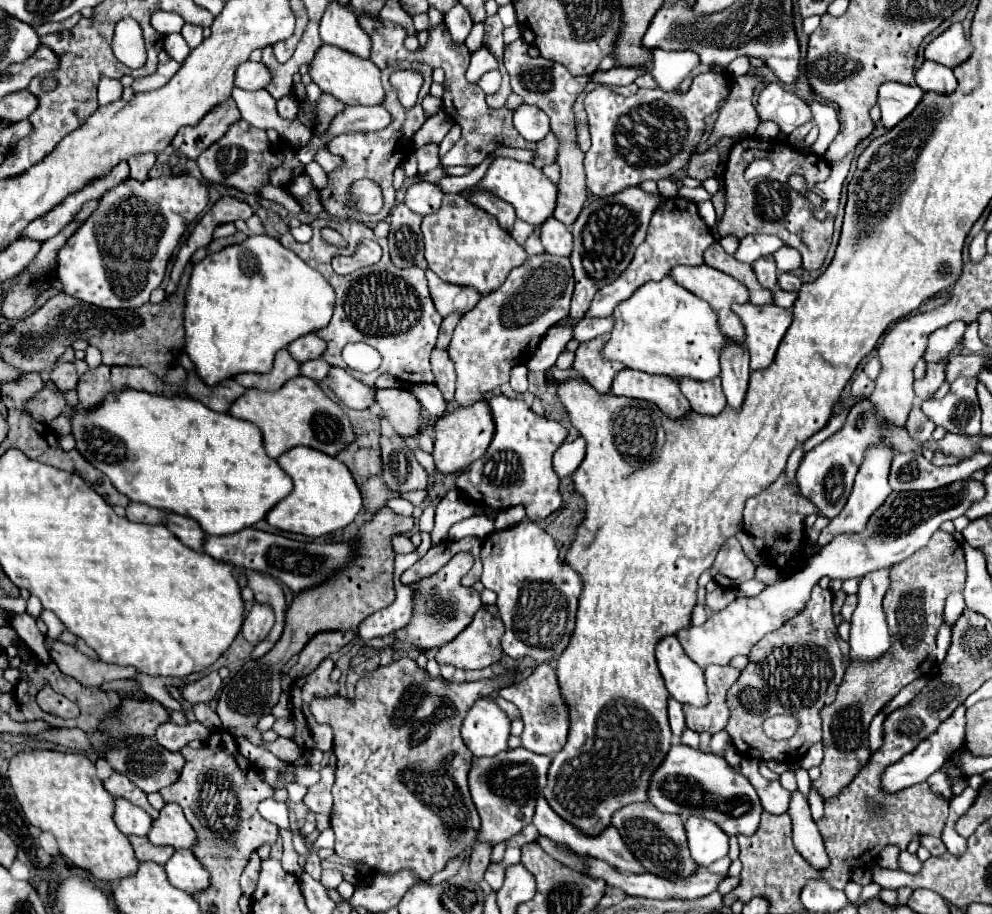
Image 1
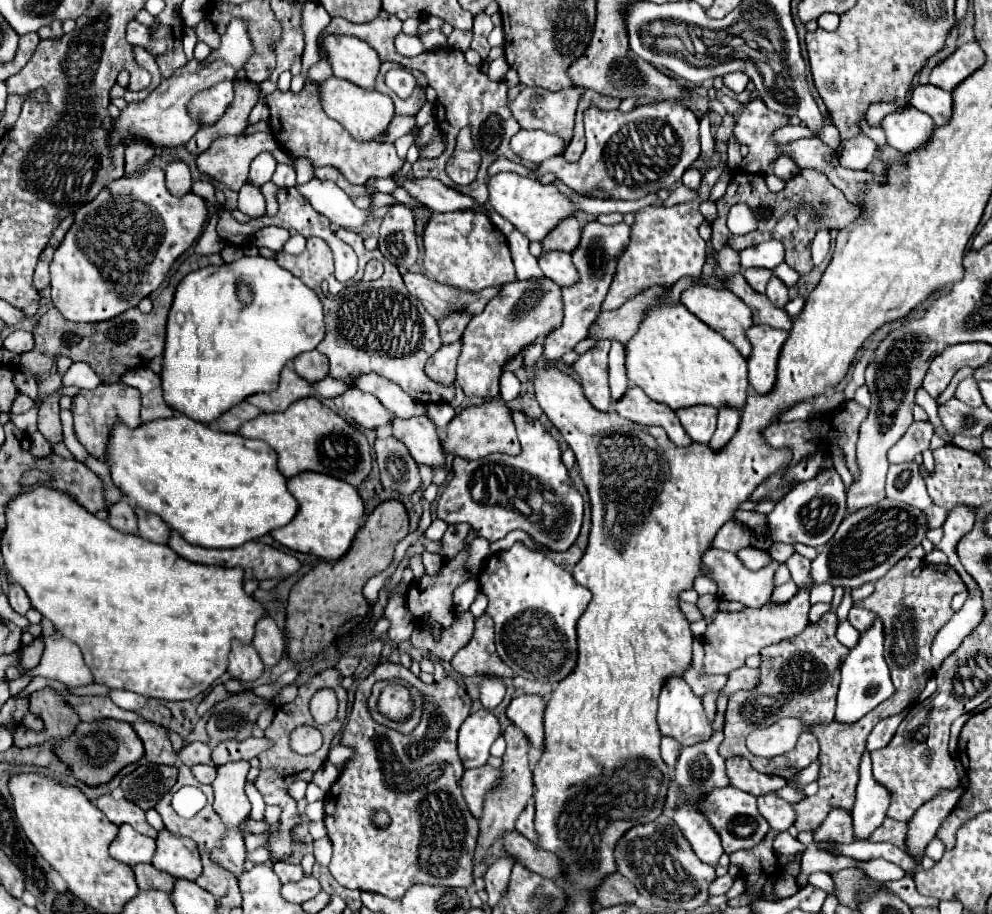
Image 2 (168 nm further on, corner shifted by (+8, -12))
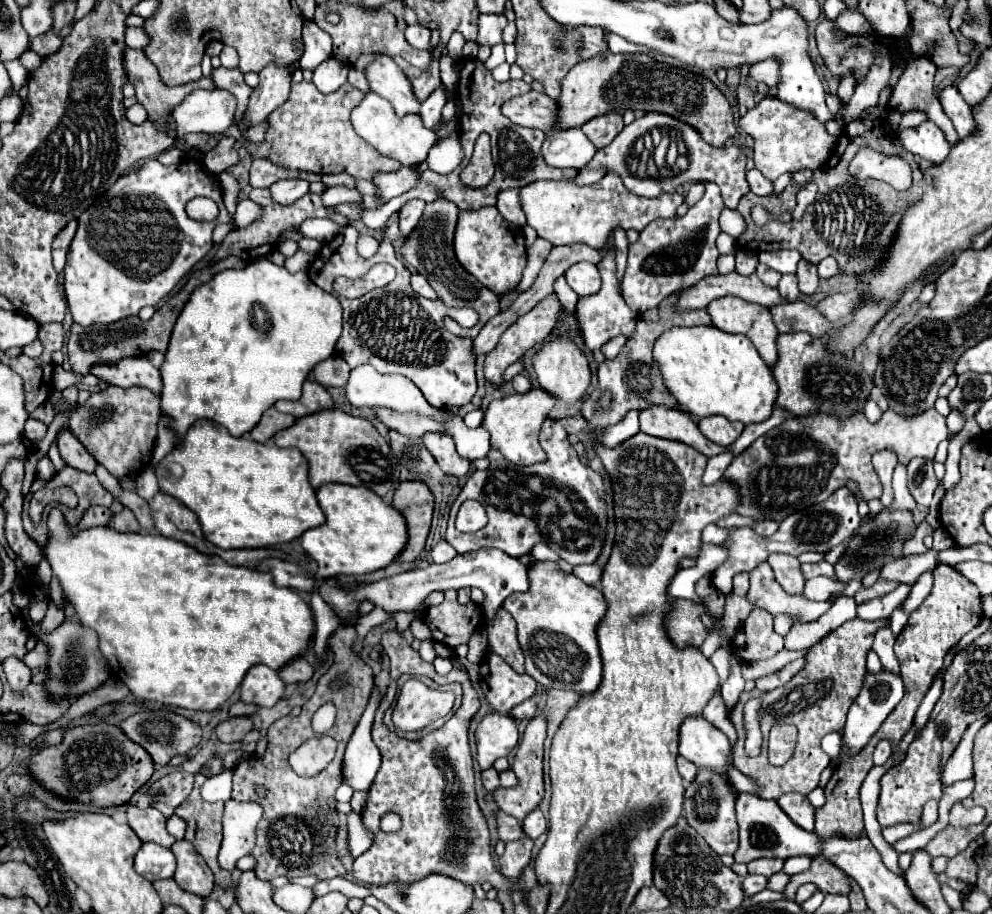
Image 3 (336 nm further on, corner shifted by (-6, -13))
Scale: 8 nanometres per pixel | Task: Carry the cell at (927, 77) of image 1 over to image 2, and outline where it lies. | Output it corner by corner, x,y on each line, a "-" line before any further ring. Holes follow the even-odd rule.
917,84
911,92
909,102
917,110
927,112
937,126
943,126
951,118
951,94
933,84

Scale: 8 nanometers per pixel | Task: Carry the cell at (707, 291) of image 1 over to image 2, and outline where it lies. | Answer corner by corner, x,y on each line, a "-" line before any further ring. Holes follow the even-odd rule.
691,286
681,294
681,302
687,306
689,312
693,312
699,320
703,320
707,326
711,326
715,332
725,336
733,346
739,348
741,356
751,354
751,344
745,338
745,328
753,324
751,320
751,310
747,304
743,304
733,292
727,288
707,288
707,286

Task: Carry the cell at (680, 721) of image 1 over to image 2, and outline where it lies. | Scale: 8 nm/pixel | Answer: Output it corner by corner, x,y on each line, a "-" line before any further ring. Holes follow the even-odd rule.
667,736
661,738
661,758
667,762
667,766
673,770
675,762
677,762
677,756
681,752
681,746
677,744
677,740
669,740

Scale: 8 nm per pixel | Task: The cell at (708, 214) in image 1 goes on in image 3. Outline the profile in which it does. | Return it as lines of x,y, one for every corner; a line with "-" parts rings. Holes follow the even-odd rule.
721,233
719,235
719,239
717,239
717,249
719,249
719,253
721,255
727,255
727,253
737,253
737,245
735,245
735,239
731,237
731,235
727,235
727,233

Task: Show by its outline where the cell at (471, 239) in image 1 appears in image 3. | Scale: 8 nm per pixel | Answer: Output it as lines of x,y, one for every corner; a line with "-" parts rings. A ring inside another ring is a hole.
483,207
477,211
459,213
455,231
455,255
471,275
475,275
489,291
497,295
515,291
527,265
525,237
521,227
503,221
501,213
495,207

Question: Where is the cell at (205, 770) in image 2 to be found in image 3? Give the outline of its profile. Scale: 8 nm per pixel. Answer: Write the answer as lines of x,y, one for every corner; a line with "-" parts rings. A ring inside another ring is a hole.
231,771
209,777
201,787
201,799
209,803
225,803
231,799

